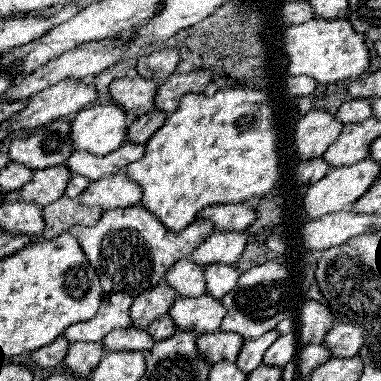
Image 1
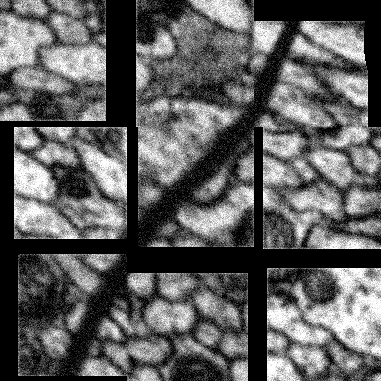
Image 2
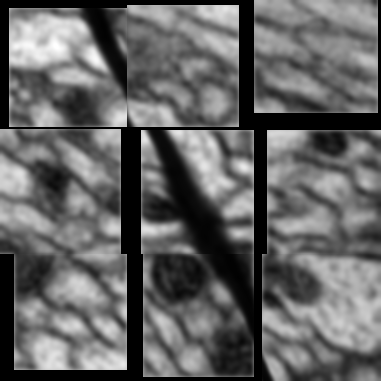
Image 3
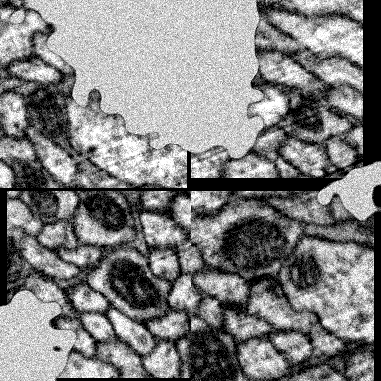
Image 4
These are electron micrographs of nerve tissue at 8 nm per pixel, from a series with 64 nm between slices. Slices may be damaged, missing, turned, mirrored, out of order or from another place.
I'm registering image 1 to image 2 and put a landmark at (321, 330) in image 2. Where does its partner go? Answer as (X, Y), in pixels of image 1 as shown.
(78, 323)

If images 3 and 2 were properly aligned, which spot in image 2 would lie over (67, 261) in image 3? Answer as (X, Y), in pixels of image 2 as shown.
(72, 288)

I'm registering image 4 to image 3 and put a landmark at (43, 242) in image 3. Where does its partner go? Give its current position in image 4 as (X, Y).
(36, 245)

